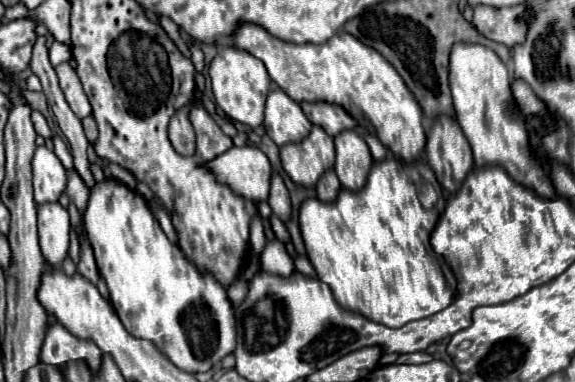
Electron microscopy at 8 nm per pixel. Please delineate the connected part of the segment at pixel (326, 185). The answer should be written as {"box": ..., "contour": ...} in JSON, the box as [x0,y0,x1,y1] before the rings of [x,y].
{"box":[317,169,341,203],"contour":[[[333,169],[325,171],[325,175],[317,181],[317,197],[321,201],[327,201],[327,203],[333,201],[337,197],[339,189],[341,189],[341,183],[339,183],[339,179],[337,179]]]}

